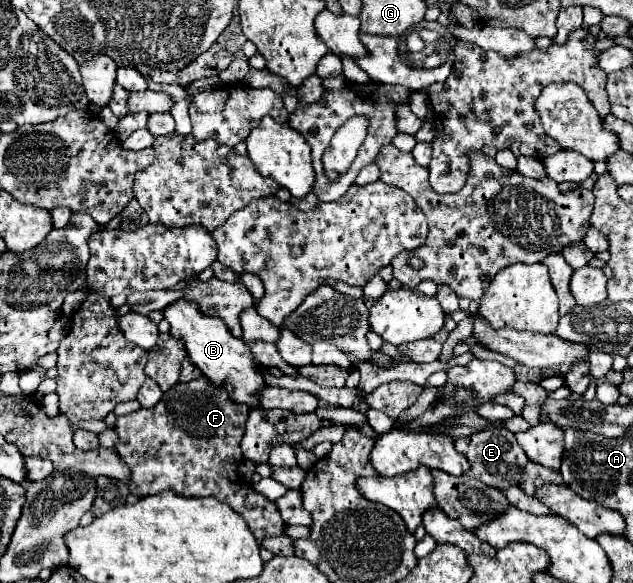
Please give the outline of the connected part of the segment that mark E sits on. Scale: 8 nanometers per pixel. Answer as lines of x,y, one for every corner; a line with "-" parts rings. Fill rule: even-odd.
494,427
494,429
484,429
478,431
474,435
466,435
466,437
458,437
454,439
454,447
456,451
460,451
462,455
466,455
468,463
470,463
470,471
468,475
490,485
496,489
506,489
506,487
520,487
524,493
534,495
536,487
544,485
544,483
564,483
558,471
546,469
542,465
532,463
524,451
520,449
520,445
514,439
514,433
510,433
504,427

